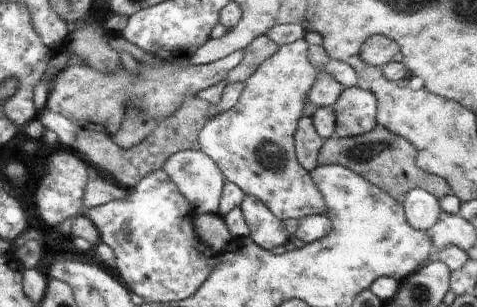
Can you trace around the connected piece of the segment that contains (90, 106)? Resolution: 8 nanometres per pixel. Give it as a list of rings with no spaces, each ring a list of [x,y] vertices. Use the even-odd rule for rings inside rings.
[[[242,51],[208,64],[193,64],[188,68],[183,62],[176,61],[162,61],[160,66],[138,62],[142,71],[139,77],[133,76],[123,65],[114,74],[104,74],[85,63],[69,65],[55,77],[56,83],[48,93],[47,109],[61,114],[78,126],[105,131],[109,137],[113,137],[122,125],[129,106],[141,106],[142,110],[161,121],[177,113],[178,107],[185,101],[183,97],[192,97],[198,91],[225,80],[230,71],[242,61]]]

